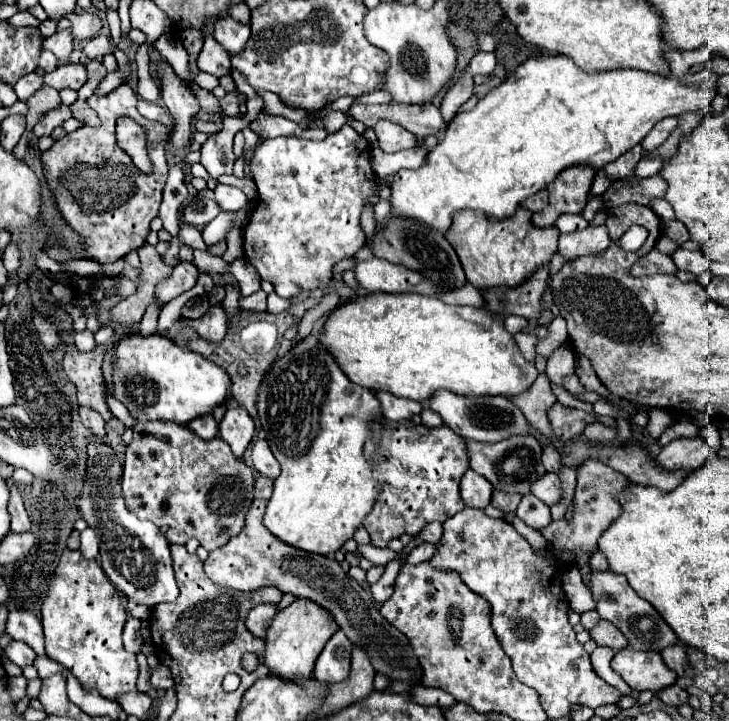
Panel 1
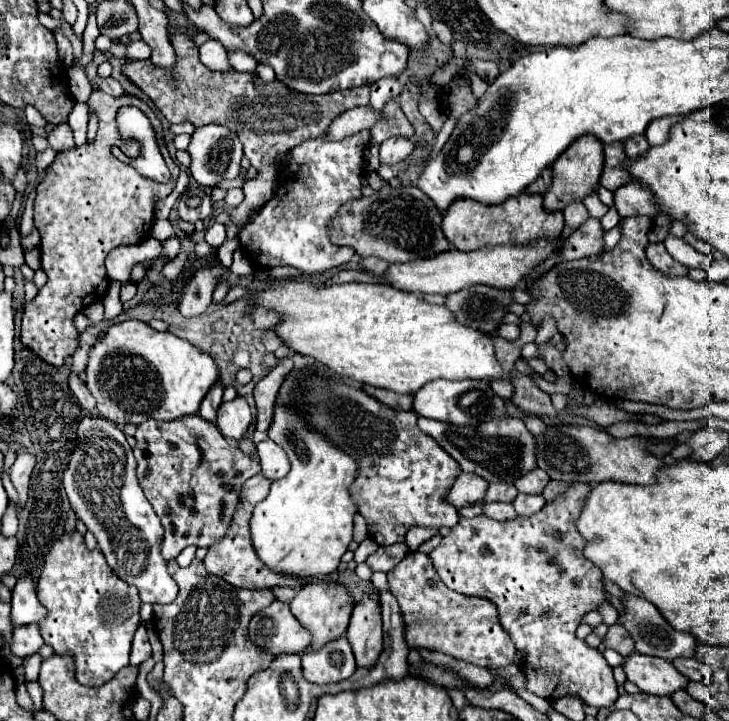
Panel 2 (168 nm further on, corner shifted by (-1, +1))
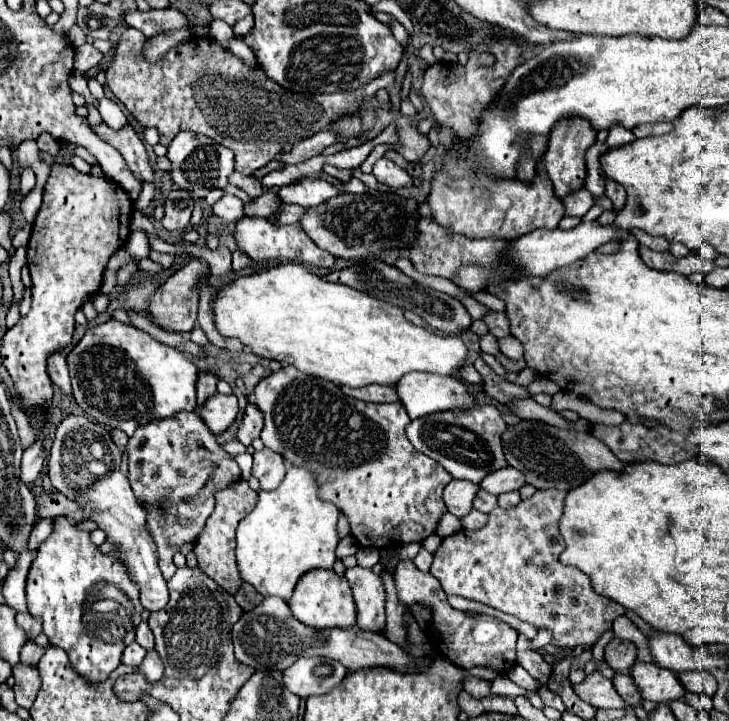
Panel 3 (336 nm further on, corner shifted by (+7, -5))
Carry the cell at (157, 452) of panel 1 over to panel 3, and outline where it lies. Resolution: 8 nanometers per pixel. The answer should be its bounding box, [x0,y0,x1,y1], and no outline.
[128,412,242,580]

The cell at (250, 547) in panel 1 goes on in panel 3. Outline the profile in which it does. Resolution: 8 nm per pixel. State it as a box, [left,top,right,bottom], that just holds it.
[194,480,258,594]

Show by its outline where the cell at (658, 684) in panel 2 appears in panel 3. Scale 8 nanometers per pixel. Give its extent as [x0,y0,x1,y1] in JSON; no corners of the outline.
[630,662,686,702]

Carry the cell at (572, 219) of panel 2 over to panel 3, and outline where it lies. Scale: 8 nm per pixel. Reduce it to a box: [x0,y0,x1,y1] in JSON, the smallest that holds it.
[562,188,594,218]

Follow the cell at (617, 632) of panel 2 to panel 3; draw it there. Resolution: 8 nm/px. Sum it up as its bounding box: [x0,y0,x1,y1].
[604,638,636,674]

